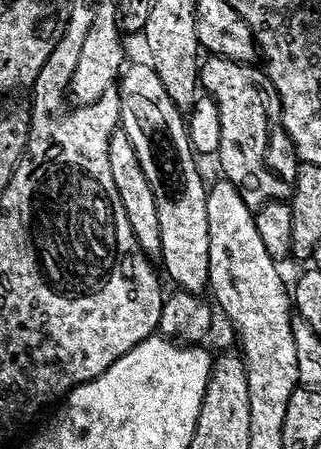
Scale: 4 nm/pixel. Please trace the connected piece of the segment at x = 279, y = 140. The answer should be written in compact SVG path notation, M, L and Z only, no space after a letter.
M211 56L202 63L199 80L202 89L217 104L217 112L221 116L217 161L223 169L222 177L234 184L237 192L241 192L241 200L252 208L290 199L295 185L297 159L281 120L281 100L267 79L266 69Z

